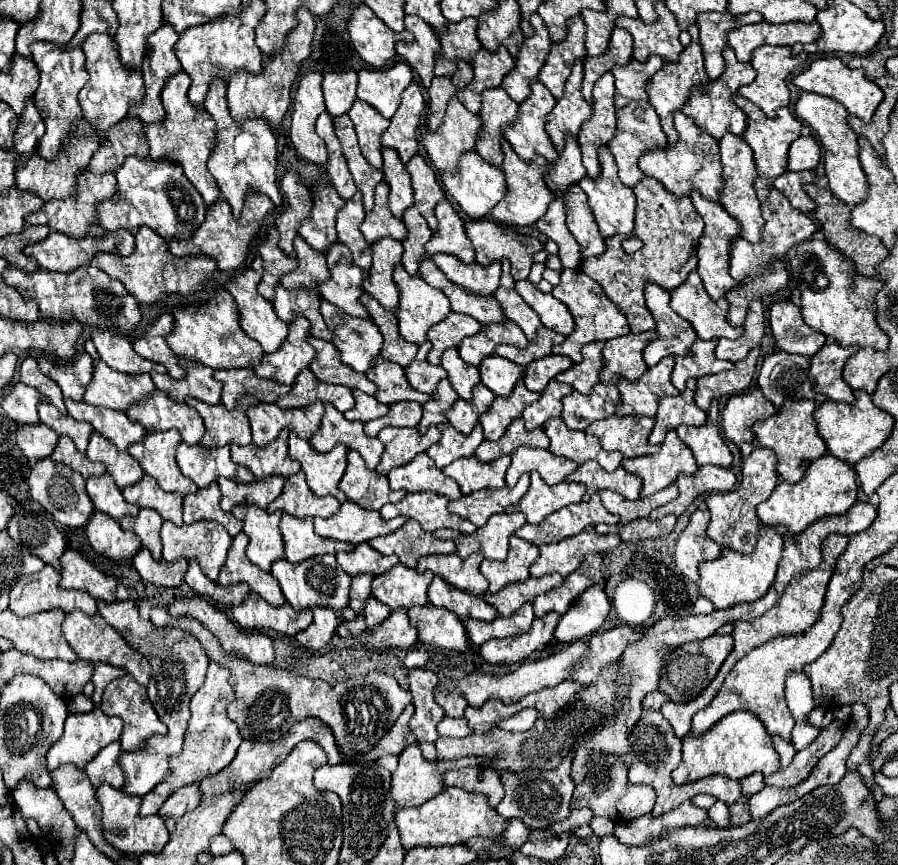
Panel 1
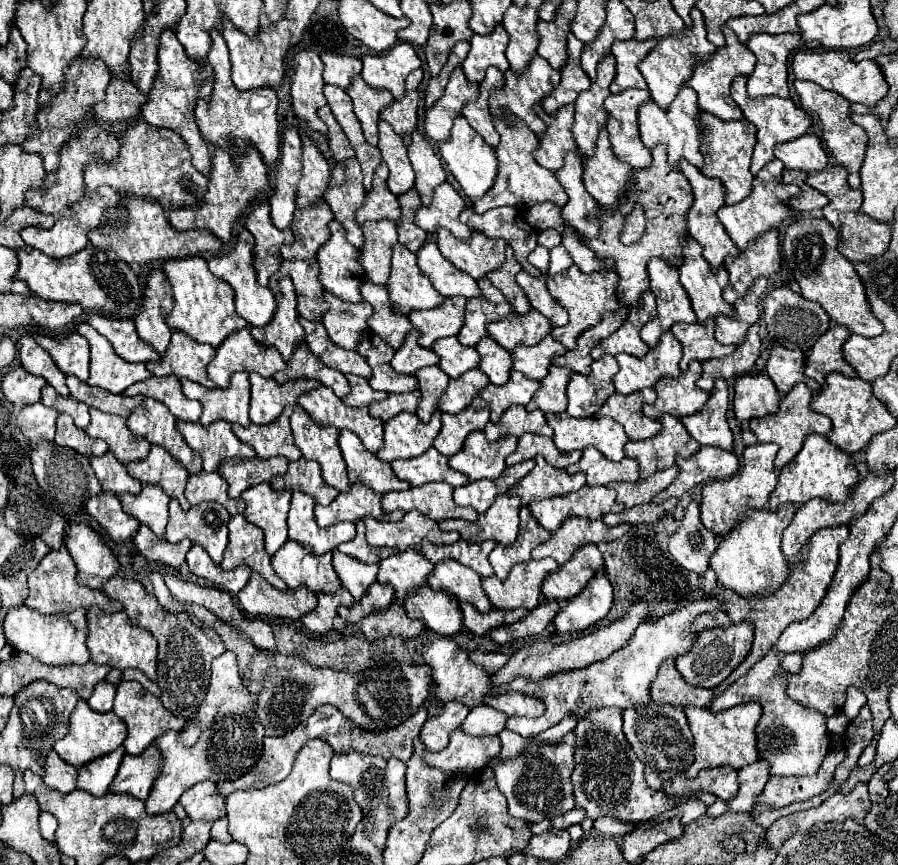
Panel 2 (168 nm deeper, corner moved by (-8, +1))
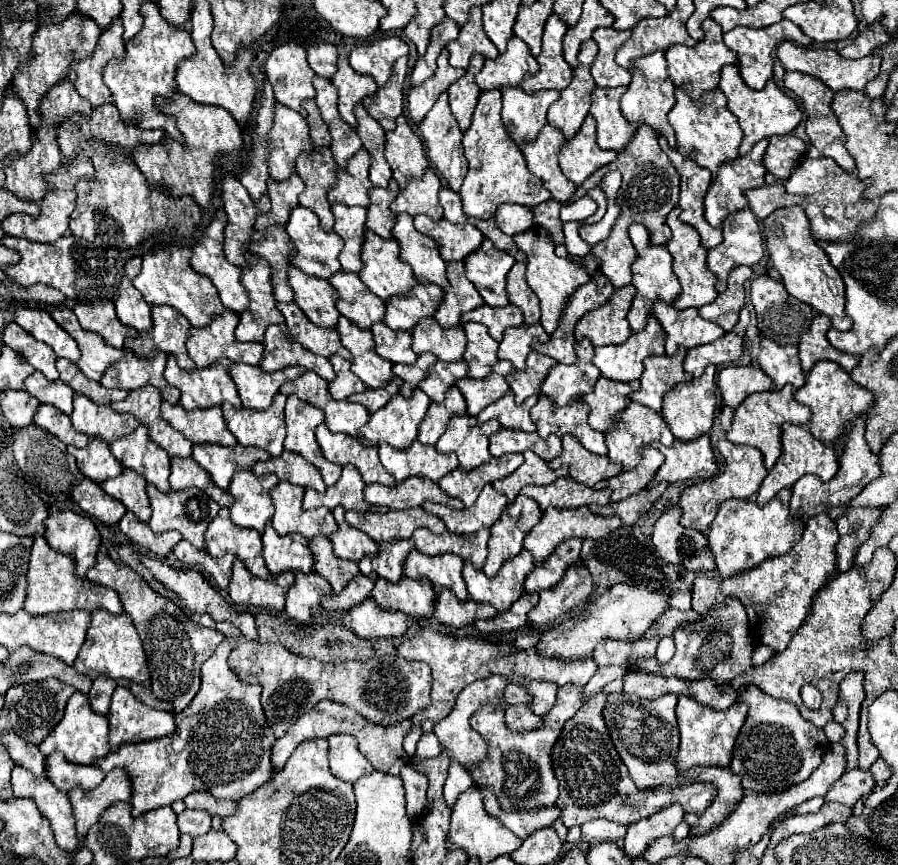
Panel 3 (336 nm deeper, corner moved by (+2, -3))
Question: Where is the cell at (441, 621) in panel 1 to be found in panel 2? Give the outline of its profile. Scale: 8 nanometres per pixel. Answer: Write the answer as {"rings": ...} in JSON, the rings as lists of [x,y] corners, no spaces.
{"rings":[[[417,588],[413,596],[405,596],[403,608],[407,616],[419,618],[427,628],[441,636],[455,636],[461,632],[461,610],[459,600],[447,592],[433,592],[433,588]]]}

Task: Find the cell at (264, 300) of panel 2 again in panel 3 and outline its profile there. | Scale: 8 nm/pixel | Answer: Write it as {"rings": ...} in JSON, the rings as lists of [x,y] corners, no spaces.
{"rings":[[[217,210],[213,222],[207,226],[207,230],[195,240],[193,248],[193,256],[191,256],[191,266],[195,272],[205,274],[207,278],[211,278],[211,282],[215,284],[215,288],[219,290],[219,298],[223,302],[223,306],[235,314],[241,314],[249,308],[249,292],[241,282],[241,268],[235,268],[233,264],[227,262],[225,254],[223,254],[223,230],[227,224],[227,216],[223,210]]]}

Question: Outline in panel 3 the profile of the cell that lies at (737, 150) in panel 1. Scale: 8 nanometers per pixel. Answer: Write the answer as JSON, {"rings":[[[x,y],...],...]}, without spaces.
{"rings":[[[679,88],[675,90],[675,96],[677,104],[669,112],[669,124],[675,128],[679,152],[685,158],[691,158],[699,166],[707,168],[713,174],[713,178],[717,178],[719,168],[727,162],[733,162],[739,156],[739,144],[743,140],[739,120],[727,108],[727,100],[719,88],[715,92],[707,92],[703,104],[691,104],[689,96]]]}

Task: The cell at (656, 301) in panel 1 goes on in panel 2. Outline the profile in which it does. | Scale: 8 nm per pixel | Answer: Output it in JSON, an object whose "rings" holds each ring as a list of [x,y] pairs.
{"rings":[[[653,258],[647,264],[651,280],[651,292],[657,298],[657,316],[641,328],[641,340],[647,346],[657,346],[659,336],[667,332],[675,322],[697,322],[693,316],[689,296],[679,282],[679,272],[663,258]]]}

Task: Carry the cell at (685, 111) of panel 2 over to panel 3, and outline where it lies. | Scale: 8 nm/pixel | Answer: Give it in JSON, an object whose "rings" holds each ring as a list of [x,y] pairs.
{"rings":[[[655,52],[651,56],[639,58],[633,64],[631,70],[631,84],[627,88],[627,92],[621,98],[621,112],[623,116],[631,122],[631,124],[645,124],[649,128],[653,128],[657,134],[665,136],[667,142],[671,144],[671,148],[675,148],[677,138],[675,132],[667,120],[669,110],[675,106],[675,84],[671,80],[671,76],[667,74],[667,60],[663,56],[663,52]]]}

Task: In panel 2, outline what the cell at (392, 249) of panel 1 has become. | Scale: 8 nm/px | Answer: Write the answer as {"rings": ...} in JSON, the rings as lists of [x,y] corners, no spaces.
{"rings":[[[391,220],[361,224],[365,248],[359,250],[359,264],[375,284],[385,284],[391,270],[391,248],[397,244],[397,230]]]}

